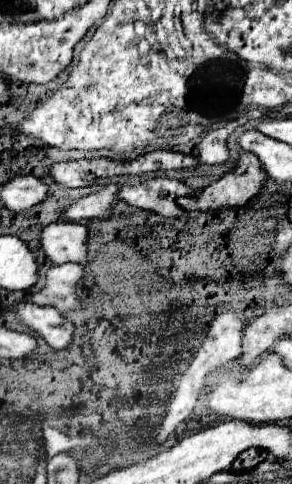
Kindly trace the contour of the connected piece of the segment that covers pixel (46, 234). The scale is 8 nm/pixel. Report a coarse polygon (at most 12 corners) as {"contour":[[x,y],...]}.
{"contour":[[52,222],[38,242],[54,264],[86,262],[88,230]]}

